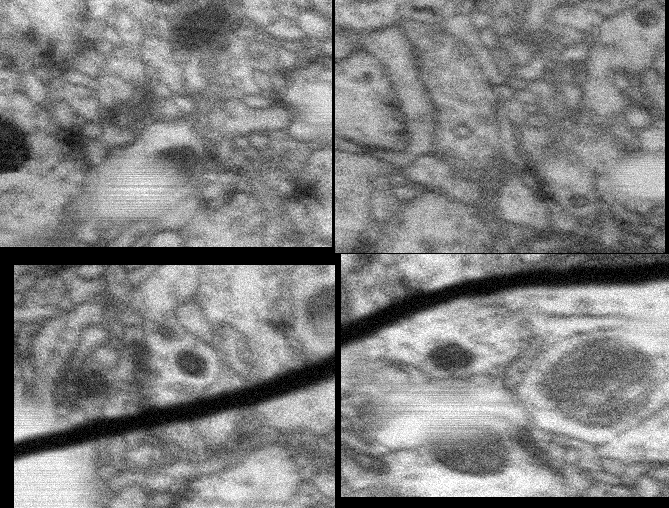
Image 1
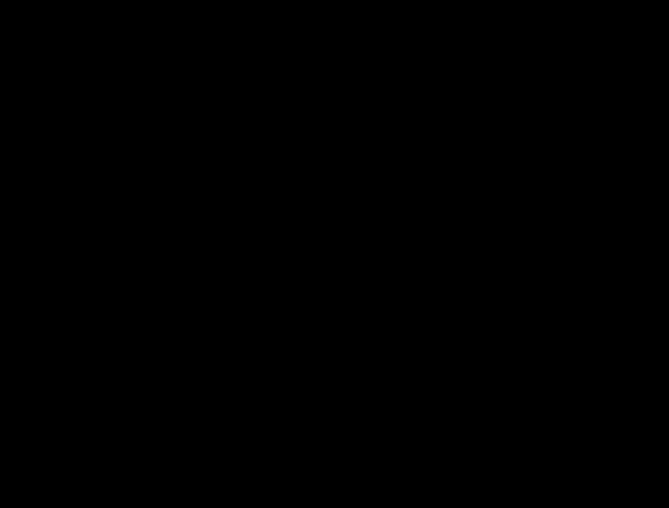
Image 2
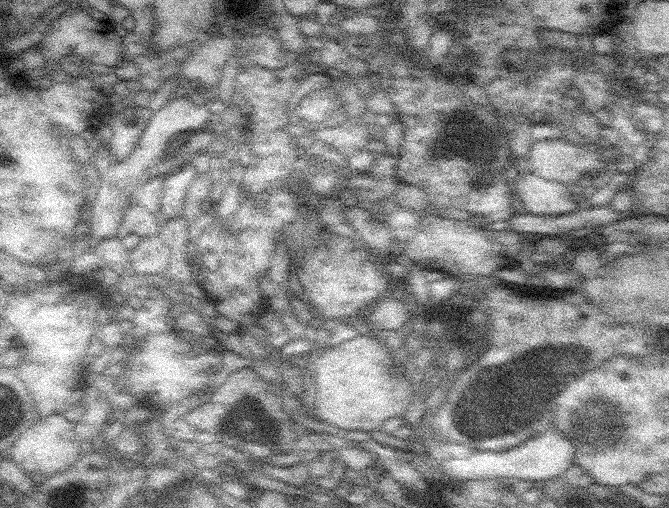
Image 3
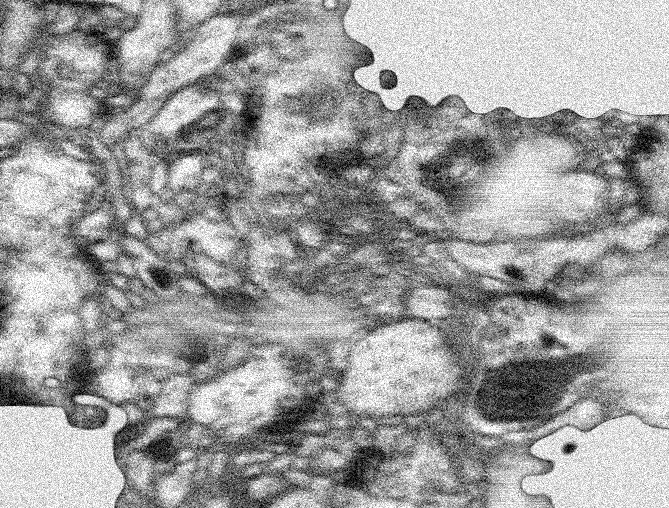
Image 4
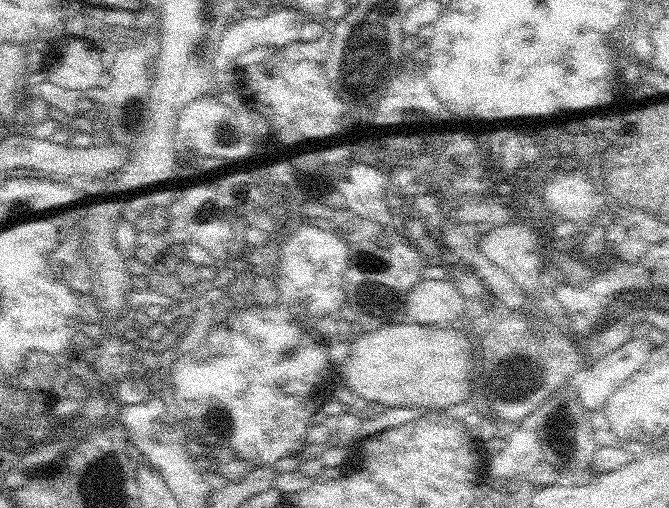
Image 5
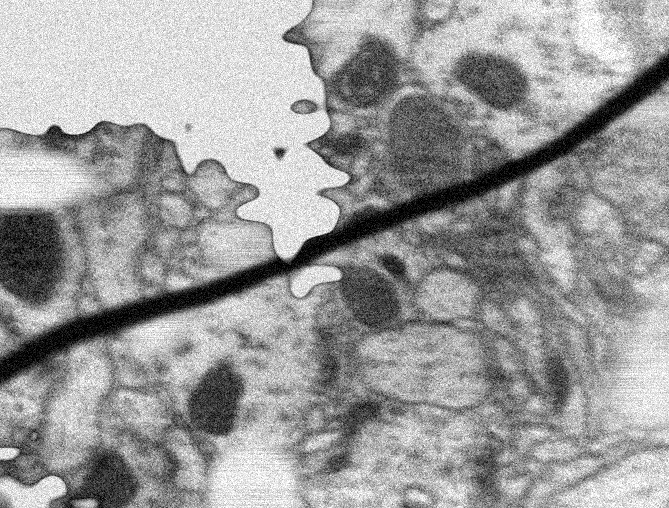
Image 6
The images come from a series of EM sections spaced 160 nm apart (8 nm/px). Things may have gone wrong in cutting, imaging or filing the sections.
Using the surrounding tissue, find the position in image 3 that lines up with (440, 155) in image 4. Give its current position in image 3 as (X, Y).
(436, 145)

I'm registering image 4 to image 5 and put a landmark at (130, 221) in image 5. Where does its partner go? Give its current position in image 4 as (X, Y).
(139, 228)

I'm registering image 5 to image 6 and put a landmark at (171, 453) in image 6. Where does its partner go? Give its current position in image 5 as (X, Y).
(178, 464)

